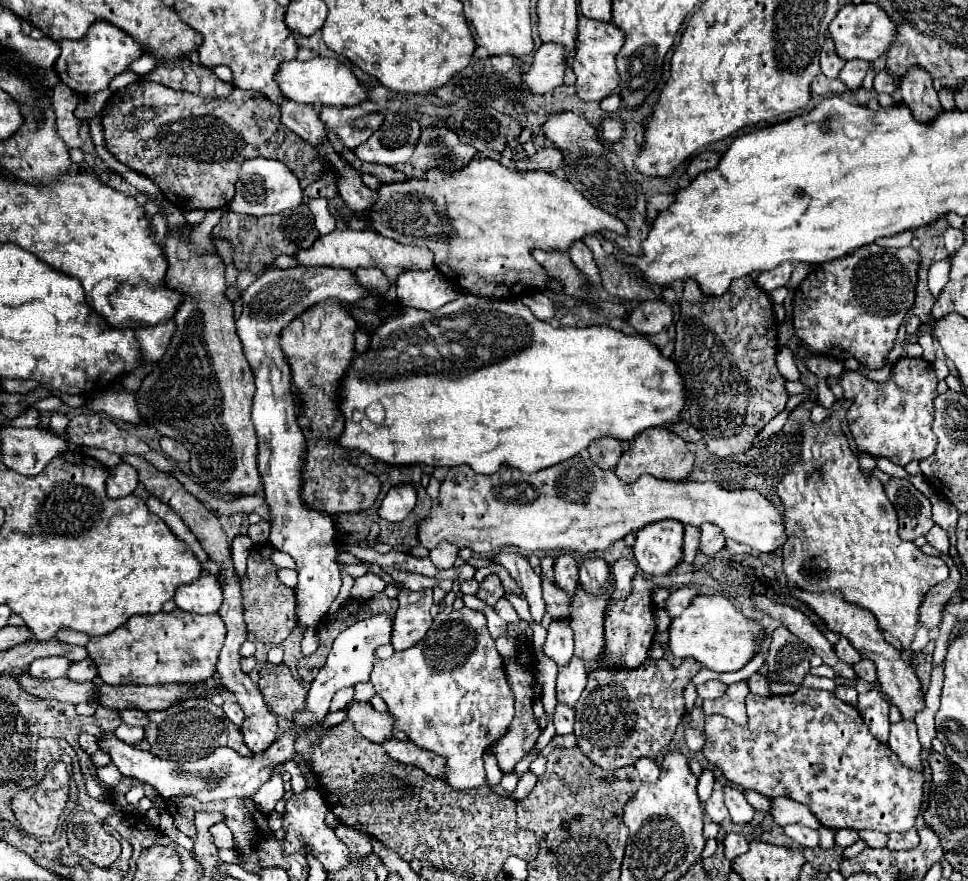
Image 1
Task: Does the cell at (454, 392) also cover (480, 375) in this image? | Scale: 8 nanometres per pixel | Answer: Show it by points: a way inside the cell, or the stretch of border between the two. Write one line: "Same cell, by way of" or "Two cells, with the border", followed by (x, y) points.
Same cell, by way of (467, 385)

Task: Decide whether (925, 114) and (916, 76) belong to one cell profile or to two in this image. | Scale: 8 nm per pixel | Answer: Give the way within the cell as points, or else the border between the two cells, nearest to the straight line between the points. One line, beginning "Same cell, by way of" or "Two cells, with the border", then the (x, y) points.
Same cell, by way of (920, 105)

